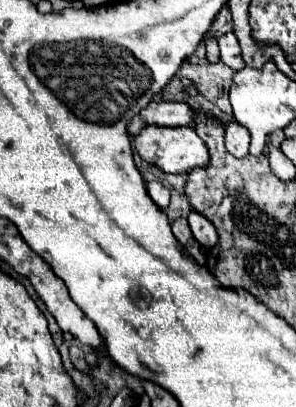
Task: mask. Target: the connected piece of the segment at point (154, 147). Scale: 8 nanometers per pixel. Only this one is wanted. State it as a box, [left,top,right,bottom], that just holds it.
[135,126,207,174]

